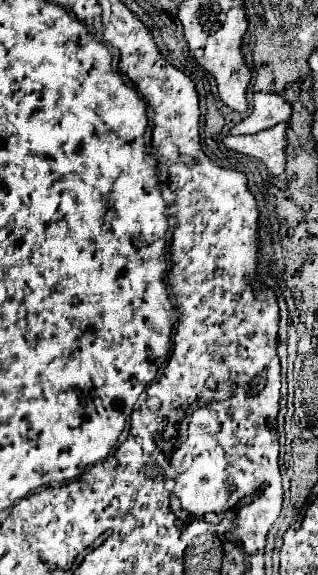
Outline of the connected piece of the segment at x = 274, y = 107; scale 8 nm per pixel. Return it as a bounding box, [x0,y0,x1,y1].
[230,94,292,134]

